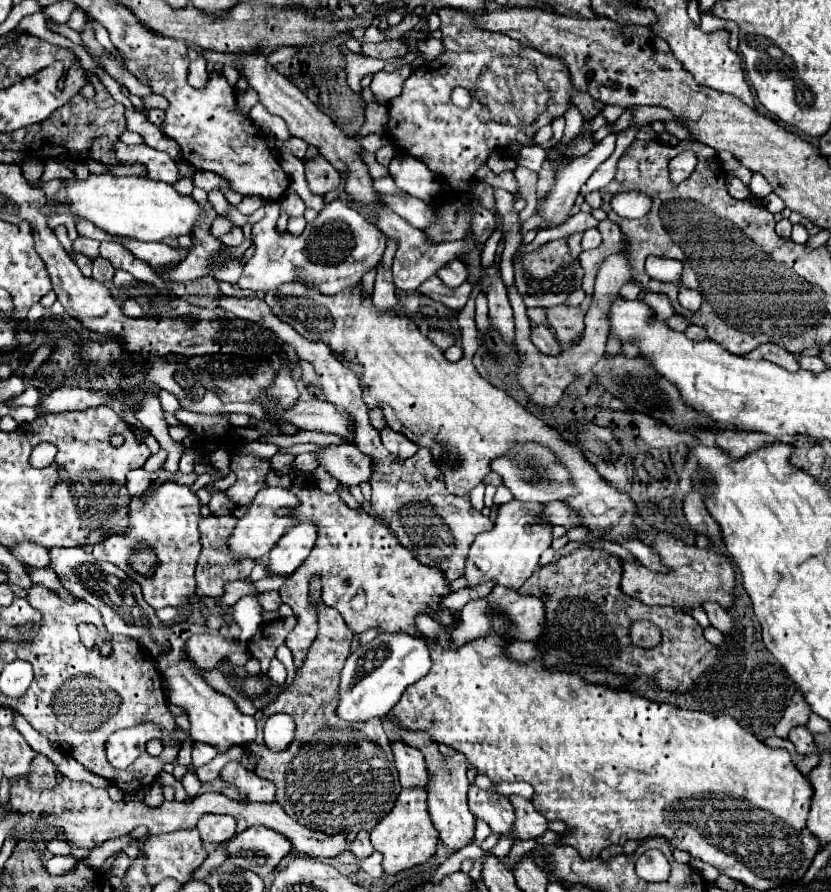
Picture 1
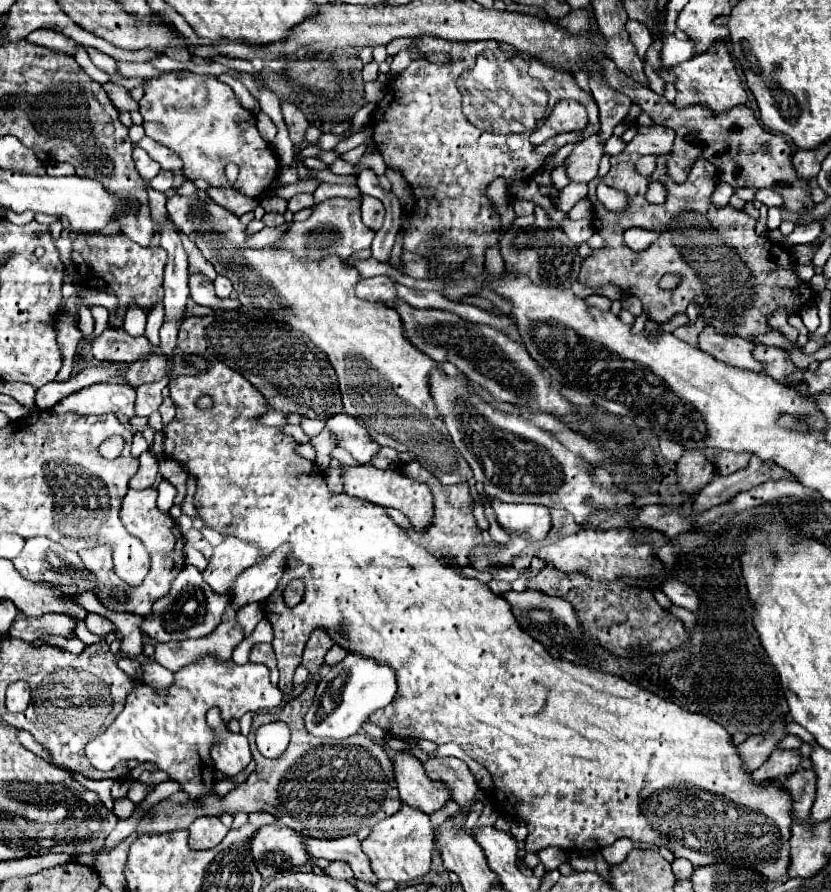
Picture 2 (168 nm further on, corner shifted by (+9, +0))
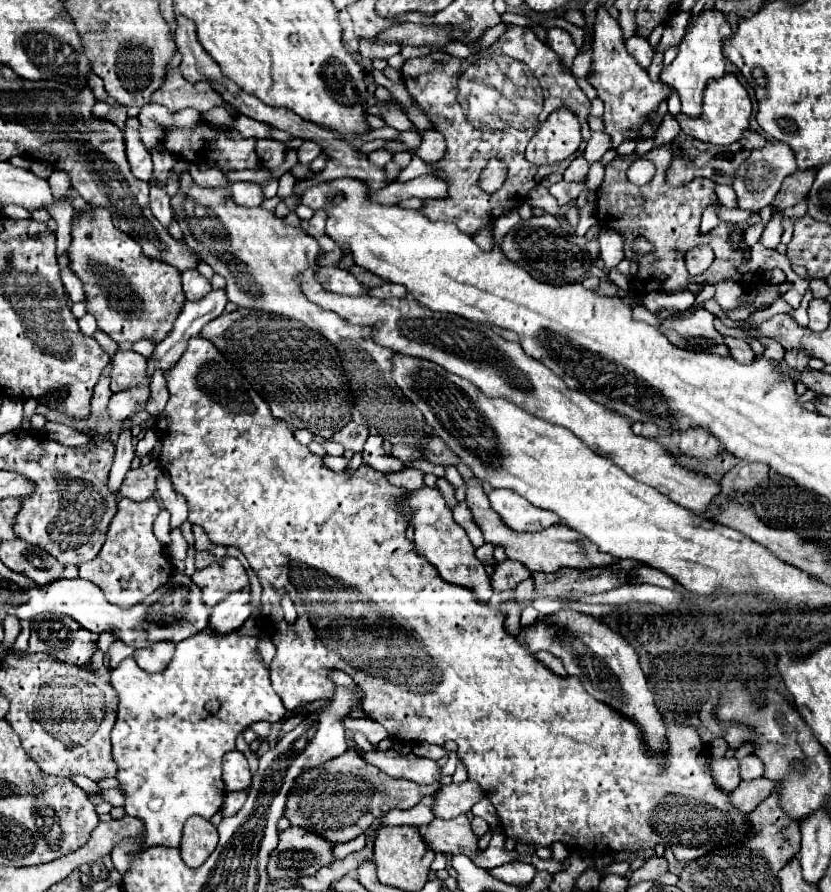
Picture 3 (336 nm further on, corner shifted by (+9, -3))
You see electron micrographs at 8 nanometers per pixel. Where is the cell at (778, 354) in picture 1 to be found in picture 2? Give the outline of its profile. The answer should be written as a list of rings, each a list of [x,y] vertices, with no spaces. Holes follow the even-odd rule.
[[[705,326],[699,336],[697,344],[703,352],[711,354],[713,358],[737,366],[737,368],[747,368],[747,370],[761,370],[761,364],[753,358],[753,342],[735,336],[735,334],[721,334],[713,330],[713,326]]]

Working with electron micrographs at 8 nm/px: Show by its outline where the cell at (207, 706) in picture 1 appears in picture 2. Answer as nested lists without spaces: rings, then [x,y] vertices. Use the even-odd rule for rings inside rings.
[[[211,708],[211,712],[207,714],[207,722],[209,726],[213,726],[213,730],[217,730],[217,738],[221,738],[221,742],[213,748],[213,762],[217,772],[225,774],[227,778],[237,776],[251,762],[247,738],[241,734],[231,734],[225,728],[225,724],[221,722],[219,708]]]

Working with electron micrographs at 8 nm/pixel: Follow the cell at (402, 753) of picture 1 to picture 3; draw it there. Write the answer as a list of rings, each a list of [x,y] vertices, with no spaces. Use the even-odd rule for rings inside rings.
[[[465,781],[465,783],[449,783],[437,789],[433,797],[433,813],[441,819],[453,819],[461,813],[471,811],[471,807],[483,797],[483,791],[477,783]]]

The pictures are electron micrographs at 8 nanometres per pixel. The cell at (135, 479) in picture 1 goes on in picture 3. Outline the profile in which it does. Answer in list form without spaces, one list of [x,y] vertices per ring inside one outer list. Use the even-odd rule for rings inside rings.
[[[139,465],[137,469],[129,469],[125,481],[121,483],[119,495],[129,497],[133,501],[149,499],[155,493],[155,477],[157,469],[151,465]]]

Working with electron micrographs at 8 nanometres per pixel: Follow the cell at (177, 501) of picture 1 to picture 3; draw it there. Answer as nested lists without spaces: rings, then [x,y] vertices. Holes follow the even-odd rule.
[[[123,497],[119,501],[119,511],[111,521],[107,541],[103,543],[99,557],[79,567],[79,577],[95,583],[109,603],[130,608],[165,585],[165,581],[169,581],[169,577],[173,575],[171,557],[153,533],[151,515],[157,513],[159,505],[155,497],[137,503]]]

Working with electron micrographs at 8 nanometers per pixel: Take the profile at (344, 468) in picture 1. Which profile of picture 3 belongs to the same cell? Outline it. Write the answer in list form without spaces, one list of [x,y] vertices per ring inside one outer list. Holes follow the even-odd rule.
[[[421,487],[417,491],[411,491],[403,497],[399,497],[397,503],[399,503],[399,513],[409,517],[409,525],[415,529],[417,555],[425,557],[439,571],[439,575],[445,581],[475,589],[475,597],[479,601],[489,601],[493,595],[491,579],[487,577],[483,563],[475,557],[475,547],[471,545],[467,533],[463,531],[461,525],[457,525],[453,521],[453,515],[447,509],[439,489]]]

